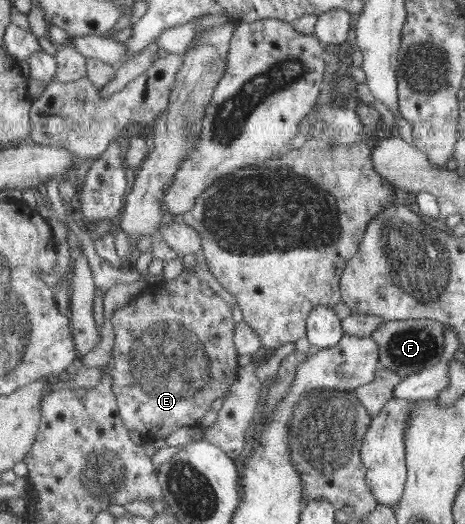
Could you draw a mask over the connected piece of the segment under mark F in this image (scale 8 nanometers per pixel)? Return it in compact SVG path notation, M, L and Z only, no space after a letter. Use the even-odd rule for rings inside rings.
M431 319L385 320L377 326L369 337L374 340L380 351L383 367L405 376L421 369L429 368L440 360L443 346L443 324Z

